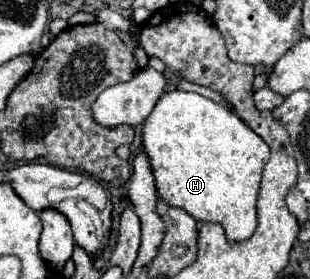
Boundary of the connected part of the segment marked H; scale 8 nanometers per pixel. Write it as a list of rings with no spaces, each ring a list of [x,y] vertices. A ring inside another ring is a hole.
[[[164,92],[142,124],[142,146],[152,166],[158,196],[166,204],[186,210],[198,222],[222,224],[230,242],[242,242],[254,234],[258,224],[256,196],[262,180],[262,170],[270,158],[270,150],[266,142],[254,130],[250,130],[232,110],[194,92]]]

